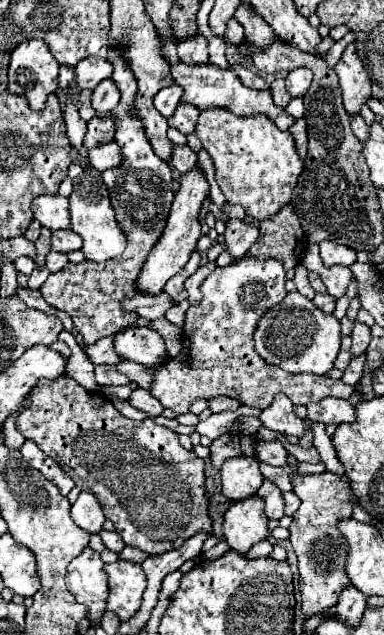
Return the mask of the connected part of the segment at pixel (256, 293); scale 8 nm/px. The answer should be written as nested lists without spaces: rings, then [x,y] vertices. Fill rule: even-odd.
[[[234,260],[226,268],[216,268],[202,284],[202,302],[190,306],[182,326],[182,350],[174,358],[146,368],[152,376],[150,392],[164,408],[176,414],[186,414],[196,400],[230,396],[254,408],[268,408],[278,392],[286,394],[294,404],[320,402],[326,396],[348,400],[352,386],[330,376],[290,374],[282,368],[272,368],[260,360],[254,350],[254,332],[266,310],[280,304],[286,296],[286,272],[280,260]]]

